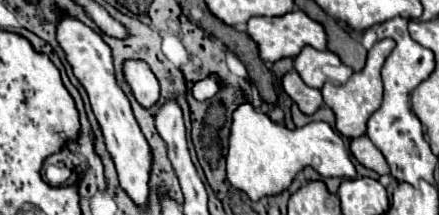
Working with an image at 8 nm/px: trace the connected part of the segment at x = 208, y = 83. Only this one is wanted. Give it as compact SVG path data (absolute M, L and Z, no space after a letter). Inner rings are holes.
M209 76L191 88L191 94L198 101L208 100L210 97L214 97L217 92L219 92L219 82L215 76Z

